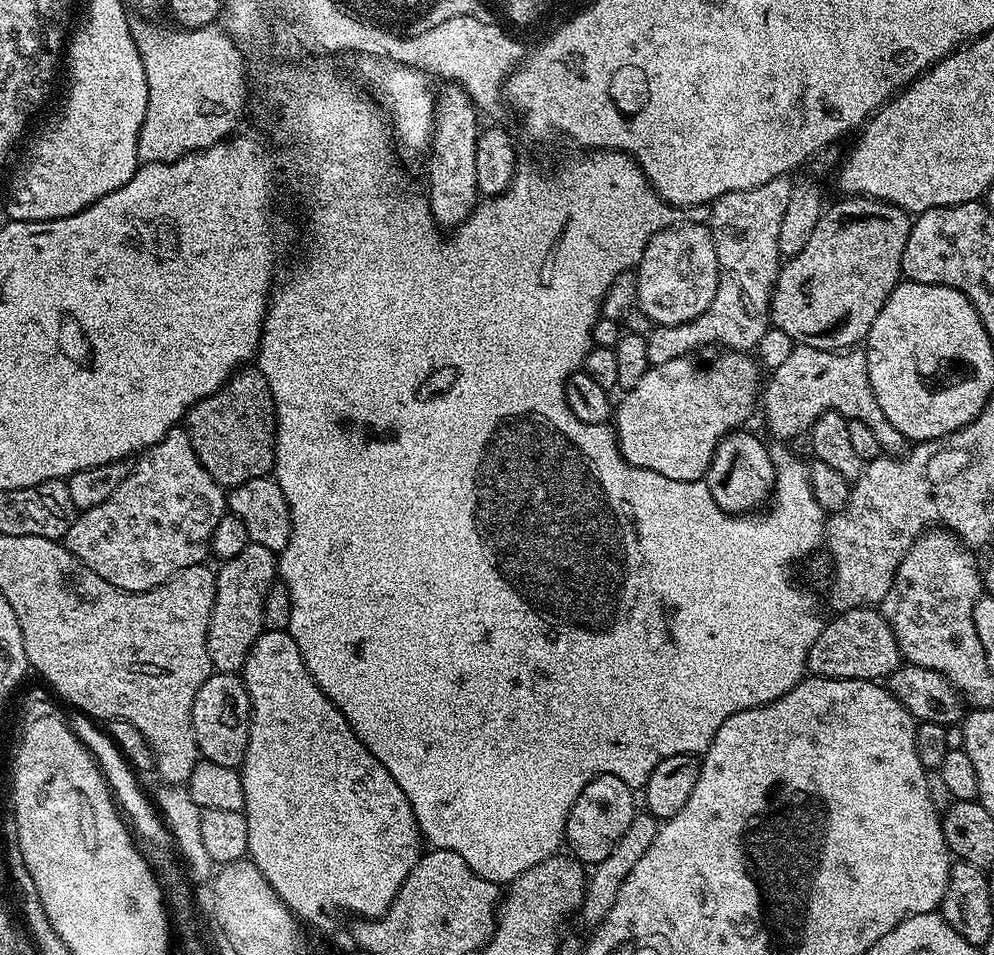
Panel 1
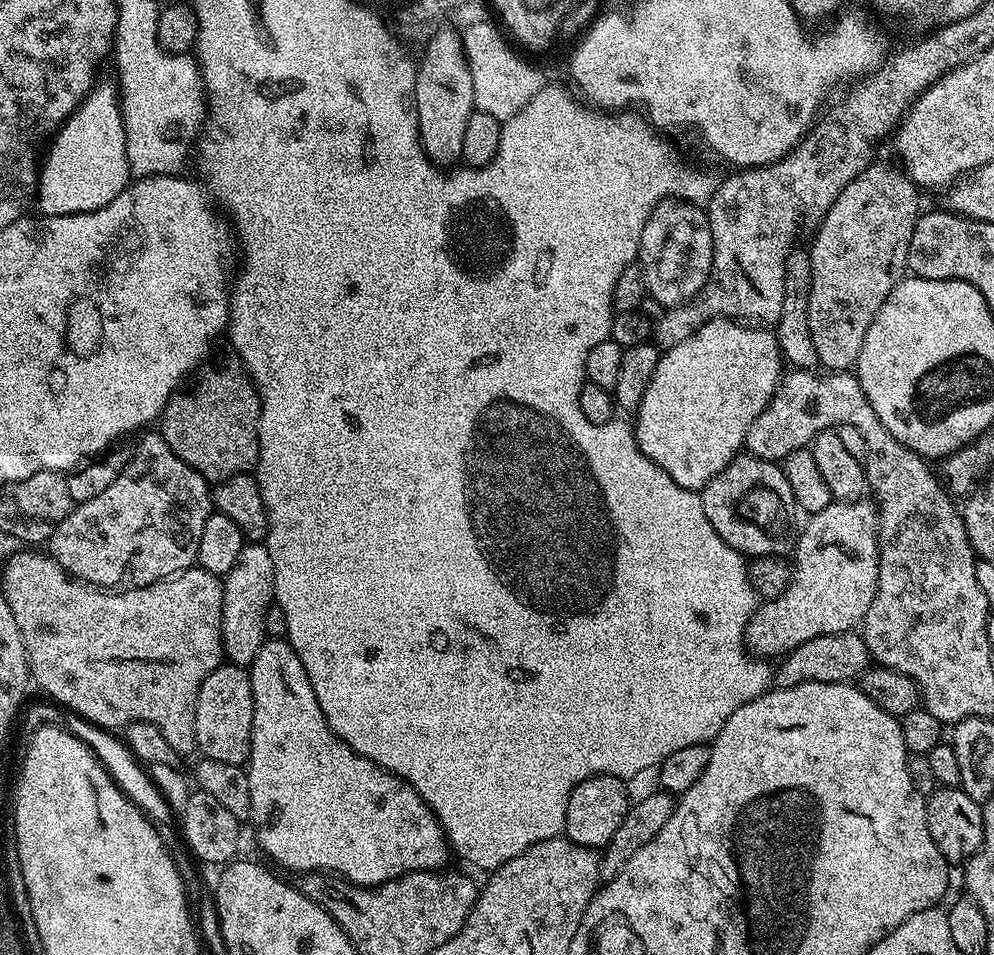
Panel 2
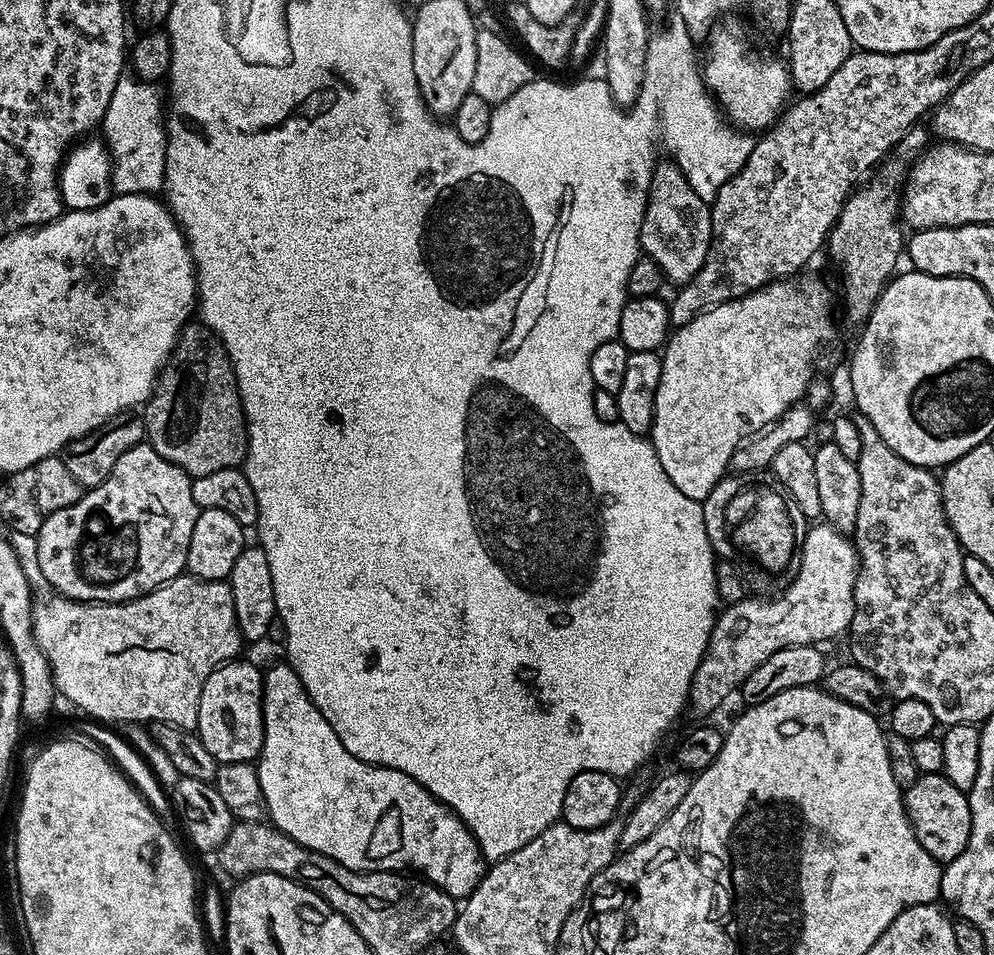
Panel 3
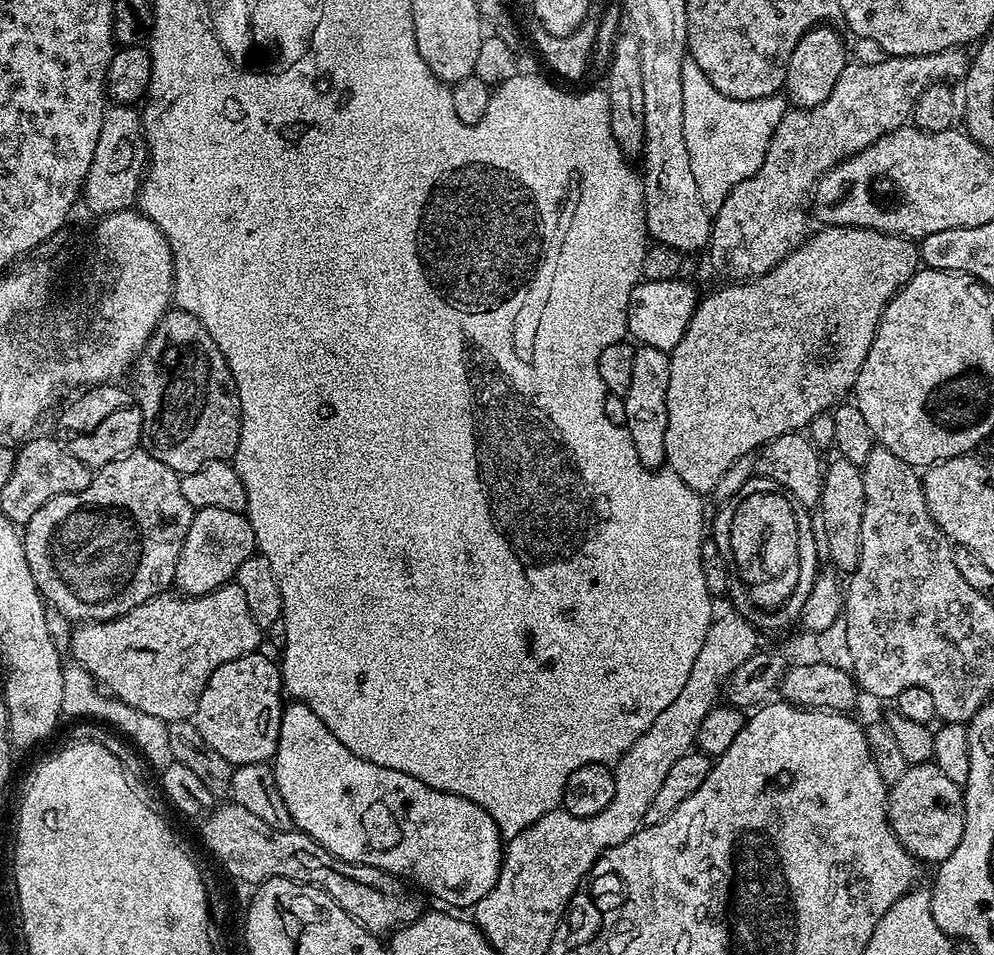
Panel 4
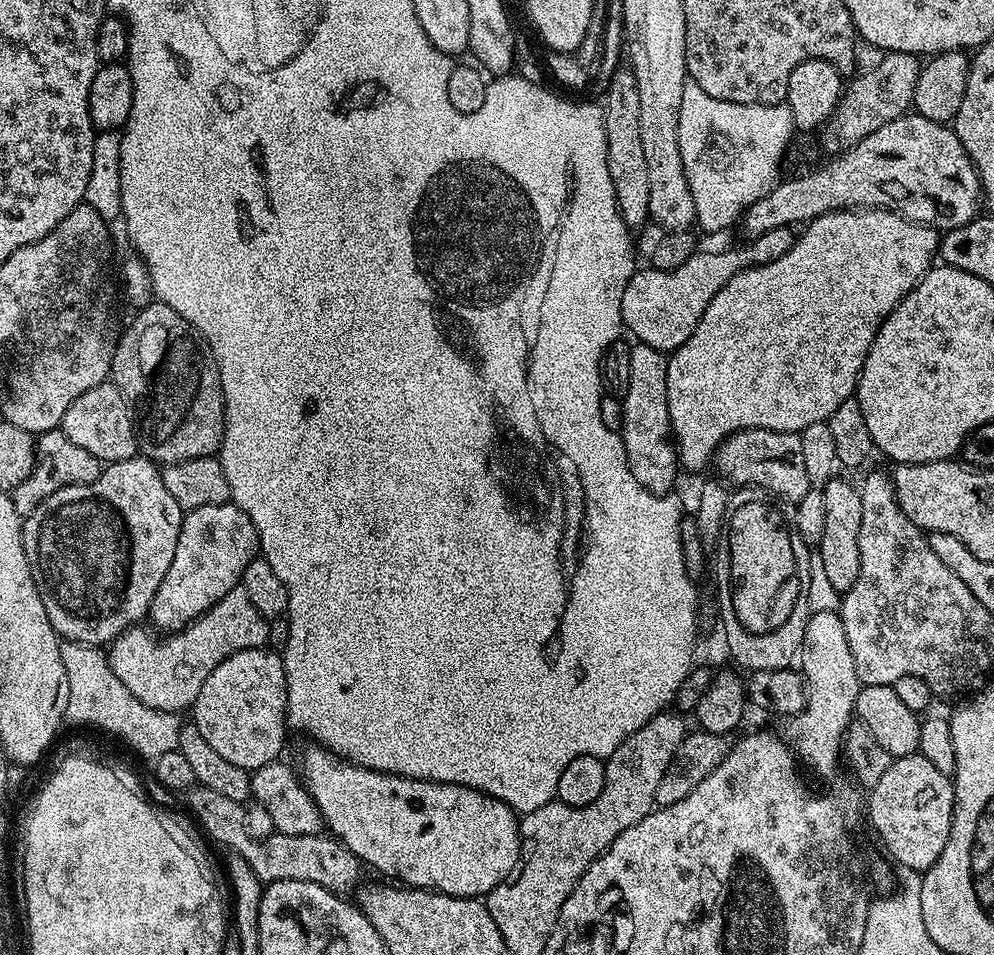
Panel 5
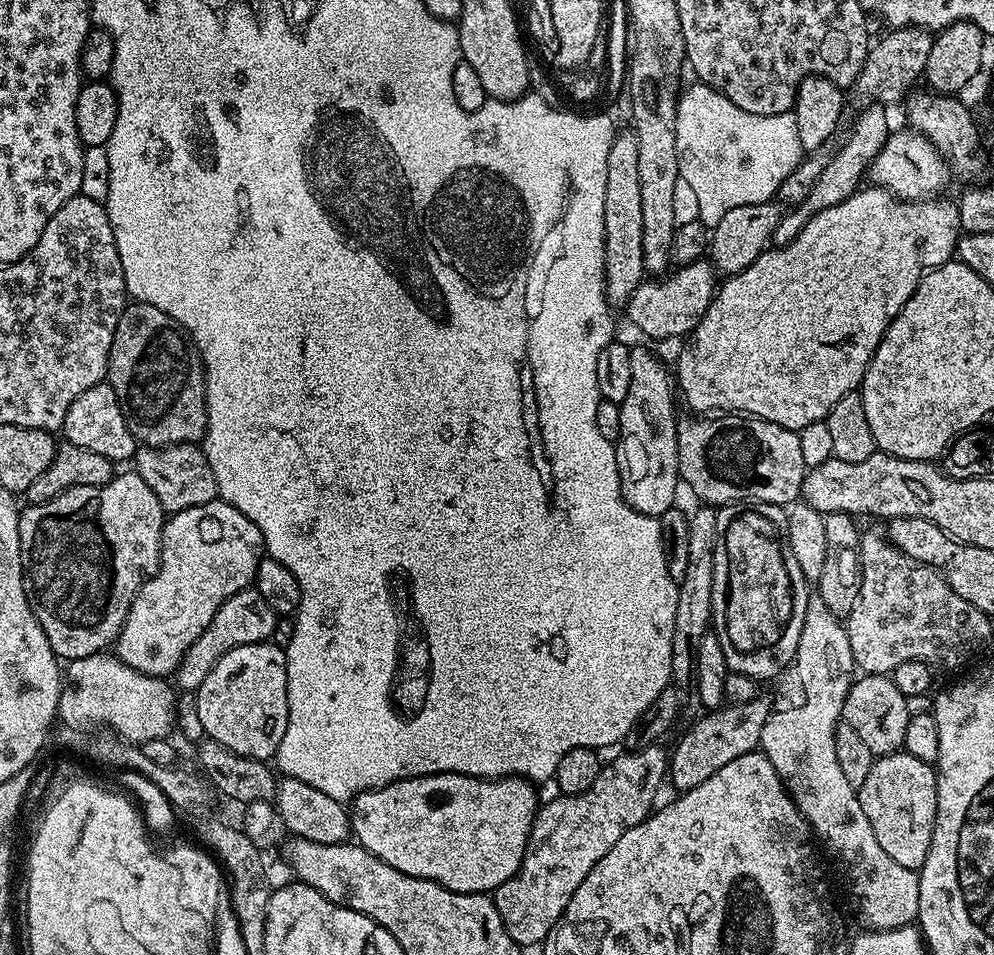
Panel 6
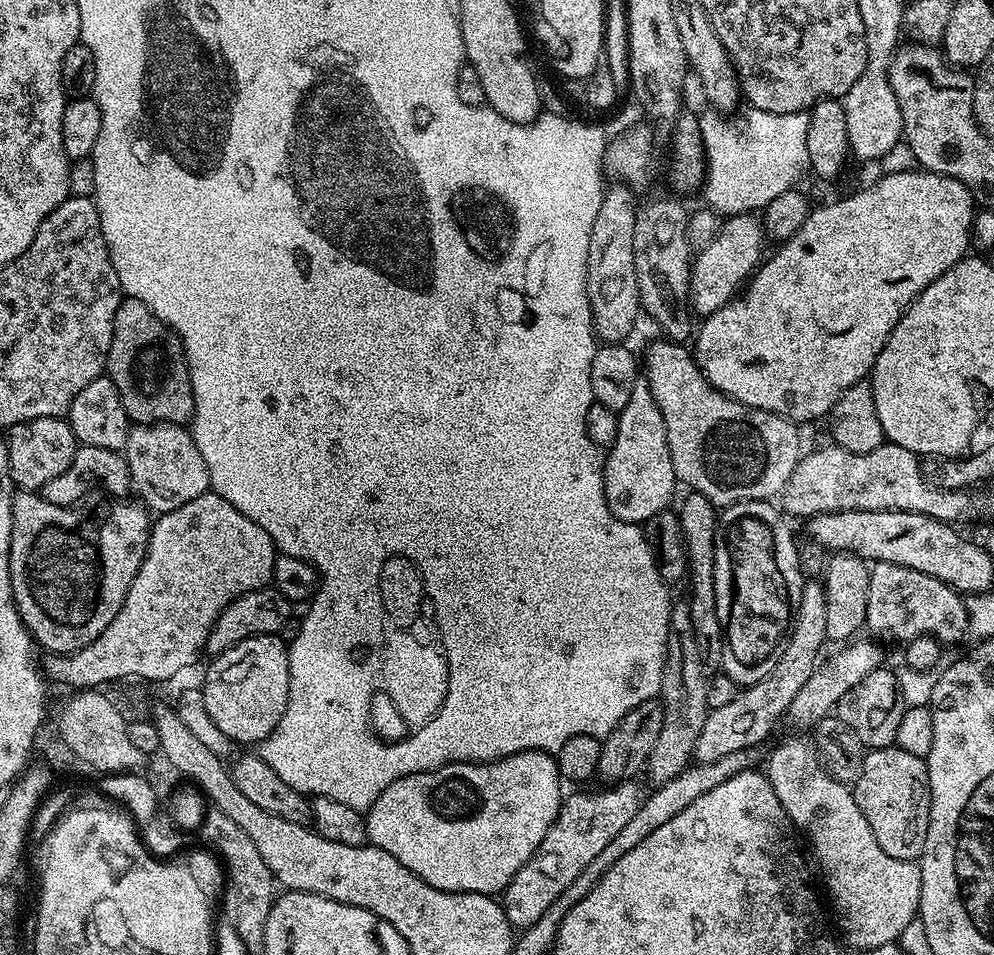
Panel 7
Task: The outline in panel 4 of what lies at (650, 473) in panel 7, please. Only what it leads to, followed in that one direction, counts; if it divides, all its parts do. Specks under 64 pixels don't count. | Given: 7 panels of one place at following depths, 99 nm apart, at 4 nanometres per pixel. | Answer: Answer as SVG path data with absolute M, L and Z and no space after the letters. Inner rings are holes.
M640 346L634 354L634 371L630 377L630 390L624 395L626 422L623 427L628 430L629 441L634 446L638 458L645 468L656 470L665 463L666 450L666 390L670 386L669 353L654 350L654 346Z

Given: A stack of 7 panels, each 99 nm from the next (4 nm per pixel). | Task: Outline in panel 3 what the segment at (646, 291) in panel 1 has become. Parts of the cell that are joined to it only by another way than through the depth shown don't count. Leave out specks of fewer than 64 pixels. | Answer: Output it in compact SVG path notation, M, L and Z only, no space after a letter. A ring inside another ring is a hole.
M674 162L657 163L652 171L646 214L642 218L640 246L664 272L665 281L683 286L702 270L712 245L712 210L709 201L698 198L694 186Z

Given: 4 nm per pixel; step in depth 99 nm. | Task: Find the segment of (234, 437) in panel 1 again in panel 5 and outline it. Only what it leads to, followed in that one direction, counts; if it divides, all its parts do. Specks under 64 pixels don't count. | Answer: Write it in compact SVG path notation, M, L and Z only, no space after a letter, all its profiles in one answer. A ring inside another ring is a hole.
M148 302L141 308L144 309L129 322L128 329L122 334L119 333L116 349L112 355L112 375L110 377L111 383L119 386L122 394L130 401L135 415L138 417L139 451L147 456L149 460L156 461L157 465L160 466L186 462L203 456L216 456L219 453L220 443L224 437L224 391L220 381L220 368L216 364L214 354L208 349L208 343L204 340L204 337L192 327L190 322L186 322L186 318L182 318L182 314L178 314L178 310L170 310L170 306L159 302Z

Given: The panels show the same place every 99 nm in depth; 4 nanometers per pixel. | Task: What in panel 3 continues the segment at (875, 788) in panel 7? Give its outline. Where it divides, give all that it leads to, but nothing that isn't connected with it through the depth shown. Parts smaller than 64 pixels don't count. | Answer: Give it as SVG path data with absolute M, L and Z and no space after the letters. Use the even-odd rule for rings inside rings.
M941 773L917 775L916 781L904 792L904 809L908 812L908 820L926 854L941 862L947 862L958 858L958 854L966 850L972 825L968 797Z

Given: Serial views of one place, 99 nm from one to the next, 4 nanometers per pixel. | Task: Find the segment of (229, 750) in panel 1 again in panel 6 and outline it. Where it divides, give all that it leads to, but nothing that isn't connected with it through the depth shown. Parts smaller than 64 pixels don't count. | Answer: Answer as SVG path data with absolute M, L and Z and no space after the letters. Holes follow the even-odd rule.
M271 642L238 646L218 658L214 670L206 674L195 693L200 731L207 739L218 742L236 756L265 762L275 757L278 742L282 742L288 725L288 654L285 649Z

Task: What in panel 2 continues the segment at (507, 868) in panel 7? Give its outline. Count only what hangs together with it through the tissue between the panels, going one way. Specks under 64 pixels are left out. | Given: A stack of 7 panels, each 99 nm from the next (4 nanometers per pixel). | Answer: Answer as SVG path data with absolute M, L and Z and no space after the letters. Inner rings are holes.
M284 638L265 639L264 645L258 650L254 662L250 666L252 677L252 697L254 698L254 722L252 723L252 752L248 756L246 771L250 782L251 823L256 823L256 840L260 848L273 860L273 865L281 864L292 872L323 872L335 874L349 880L351 884L360 884L364 888L374 888L388 880L398 880L408 872L435 872L443 869L450 857L448 839L440 825L440 819L426 806L426 802L407 782L382 766L370 762L370 758L362 758L353 748L346 746L338 734L326 722L322 714L322 706L318 706L318 698L314 698L314 686L310 686L310 678L306 678L306 666L298 658L291 644Z

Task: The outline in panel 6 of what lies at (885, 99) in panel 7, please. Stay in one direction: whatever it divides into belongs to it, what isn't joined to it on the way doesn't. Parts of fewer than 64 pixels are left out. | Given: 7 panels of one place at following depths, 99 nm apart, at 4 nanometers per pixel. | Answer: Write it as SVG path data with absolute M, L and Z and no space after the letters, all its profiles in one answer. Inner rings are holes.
M872 104L855 120L848 141L843 144L836 156L831 155L829 157L826 168L822 170L818 182L810 190L805 201L791 210L785 211L781 215L780 224L774 226L772 244L775 247L784 248L790 242L794 242L794 238L798 238L798 234L802 234L802 226L806 226L806 222L810 222L810 218L821 213L822 210L836 206L859 191L863 183L861 181L862 174L867 173L872 160L881 152L882 146L885 145L890 135L890 127L888 128L888 118L885 112L887 111L883 107Z

